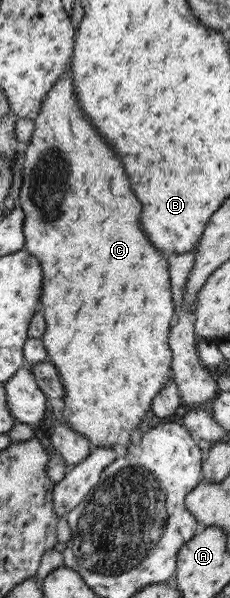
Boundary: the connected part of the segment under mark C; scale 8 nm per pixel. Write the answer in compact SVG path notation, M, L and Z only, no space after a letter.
M71 61L59 76L59 79L47 91L40 103L37 115L33 120L33 131L30 139L24 144L23 167L21 171L21 186L19 187L19 207L23 210L23 249L33 255L39 261L39 269L43 271L43 283L39 296L39 309L45 317L45 335L40 337L43 347L60 377L63 391L62 401L65 407L60 411L59 418L69 424L75 432L80 433L91 445L91 447L110 447L115 449L126 449L130 446L129 434L134 427L150 411L151 400L157 391L163 389L163 383L171 376L170 361L172 358L167 338L168 330L174 322L174 305L172 304L172 292L170 291L169 270L164 255L155 251L151 243L147 243L147 237L139 229L139 213L141 205L131 193L129 179L123 171L123 165L115 151L105 143L105 139L97 133L97 129L83 115L77 98L72 90Z

